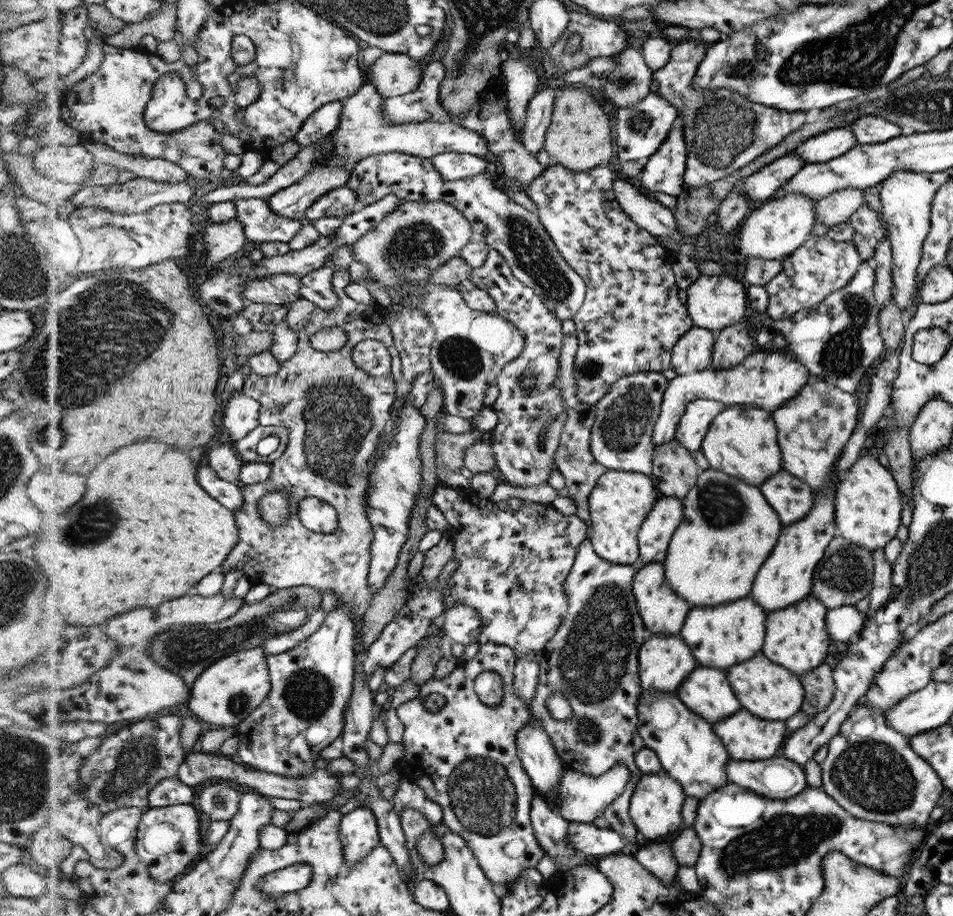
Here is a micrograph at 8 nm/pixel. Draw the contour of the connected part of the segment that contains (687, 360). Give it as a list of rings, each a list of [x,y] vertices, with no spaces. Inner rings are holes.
[[[693,326],[674,346],[671,368],[678,375],[707,369],[711,366],[717,333]]]

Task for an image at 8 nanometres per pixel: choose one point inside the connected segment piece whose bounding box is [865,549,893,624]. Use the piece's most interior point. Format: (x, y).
(883, 583)

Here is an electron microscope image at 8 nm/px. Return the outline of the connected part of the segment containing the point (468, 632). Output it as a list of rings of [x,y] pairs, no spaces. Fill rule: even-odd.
[[[464,603],[454,606],[446,606],[445,611],[439,619],[445,634],[458,644],[478,643],[478,632],[483,632],[483,622],[480,622],[479,611]]]

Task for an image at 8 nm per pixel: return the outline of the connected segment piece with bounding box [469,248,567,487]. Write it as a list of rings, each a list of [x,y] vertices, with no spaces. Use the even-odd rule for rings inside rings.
[[[490,248],[487,260],[480,268],[472,269],[470,280],[480,290],[487,292],[495,302],[494,313],[508,322],[515,324],[526,338],[523,352],[510,362],[498,376],[496,386],[499,388],[499,396],[492,406],[498,423],[491,432],[490,442],[496,462],[496,474],[505,483],[516,486],[540,486],[548,482],[552,468],[555,467],[555,455],[559,451],[560,437],[563,435],[564,426],[567,425],[567,412],[564,410],[562,388],[558,387],[560,359],[564,334],[562,333],[562,320],[556,314],[552,314],[549,307],[535,293],[533,287],[529,287],[521,279],[513,275],[511,265],[495,248]]]

